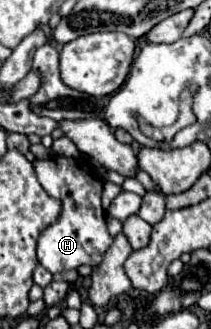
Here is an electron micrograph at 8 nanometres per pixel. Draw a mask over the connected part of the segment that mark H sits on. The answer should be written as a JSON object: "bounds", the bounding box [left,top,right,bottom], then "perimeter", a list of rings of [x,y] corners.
{"bounds":[33,156,113,274],"perimeter":[[[51,156],[47,160],[35,160],[33,166],[39,184],[47,190],[47,194],[63,202],[63,212],[59,220],[53,226],[49,226],[37,242],[39,264],[45,266],[51,274],[77,270],[83,264],[95,268],[103,260],[107,248],[113,242],[113,238],[107,232],[105,212],[101,208],[103,178],[91,166],[67,156]]]}

